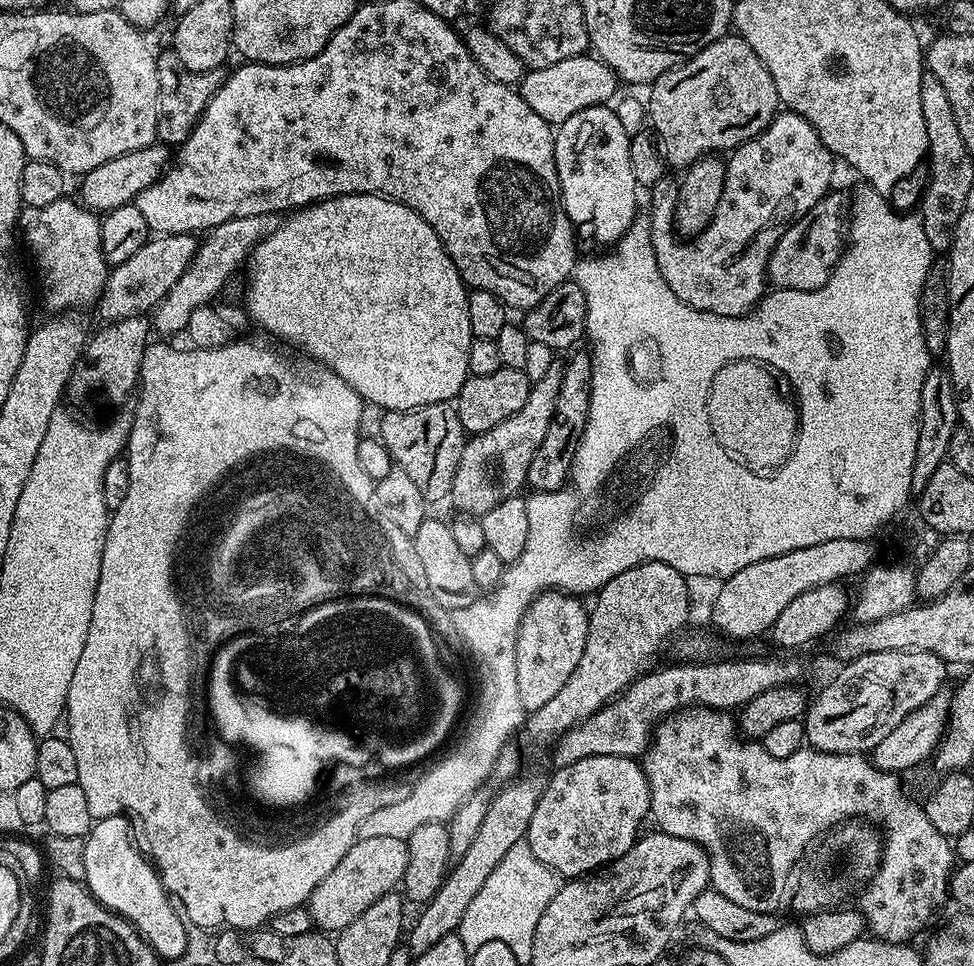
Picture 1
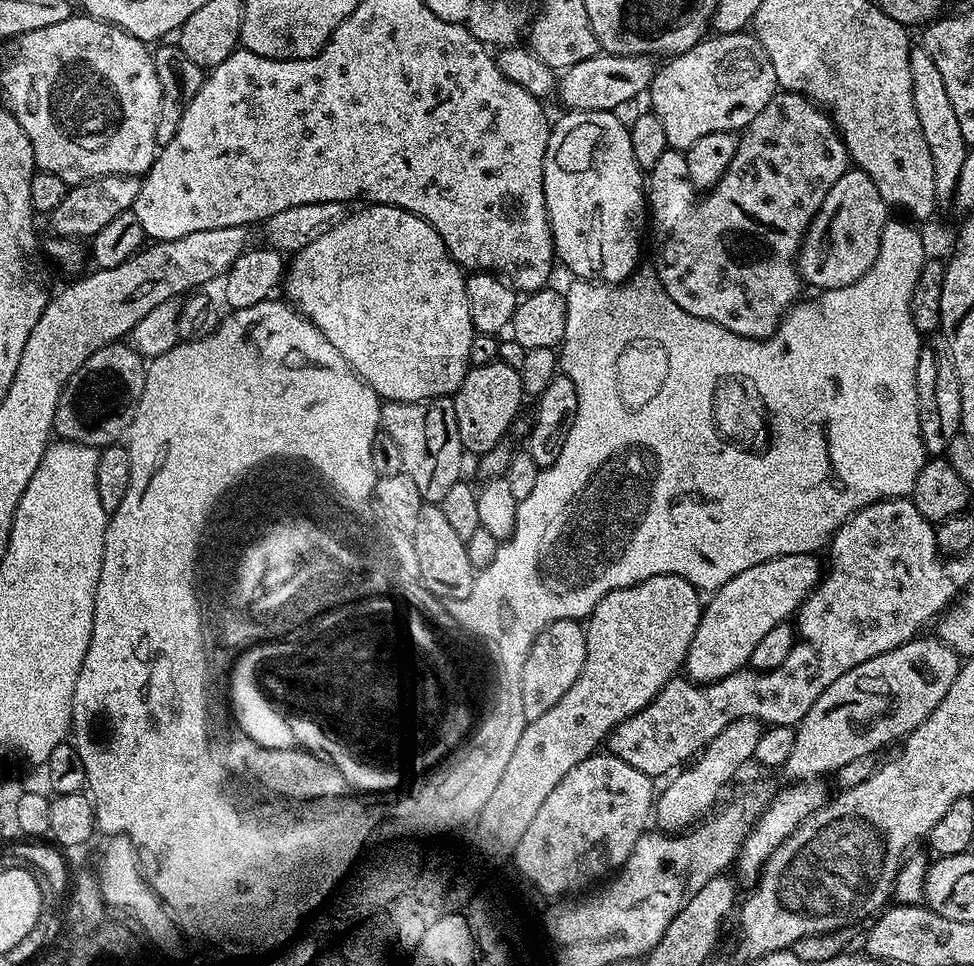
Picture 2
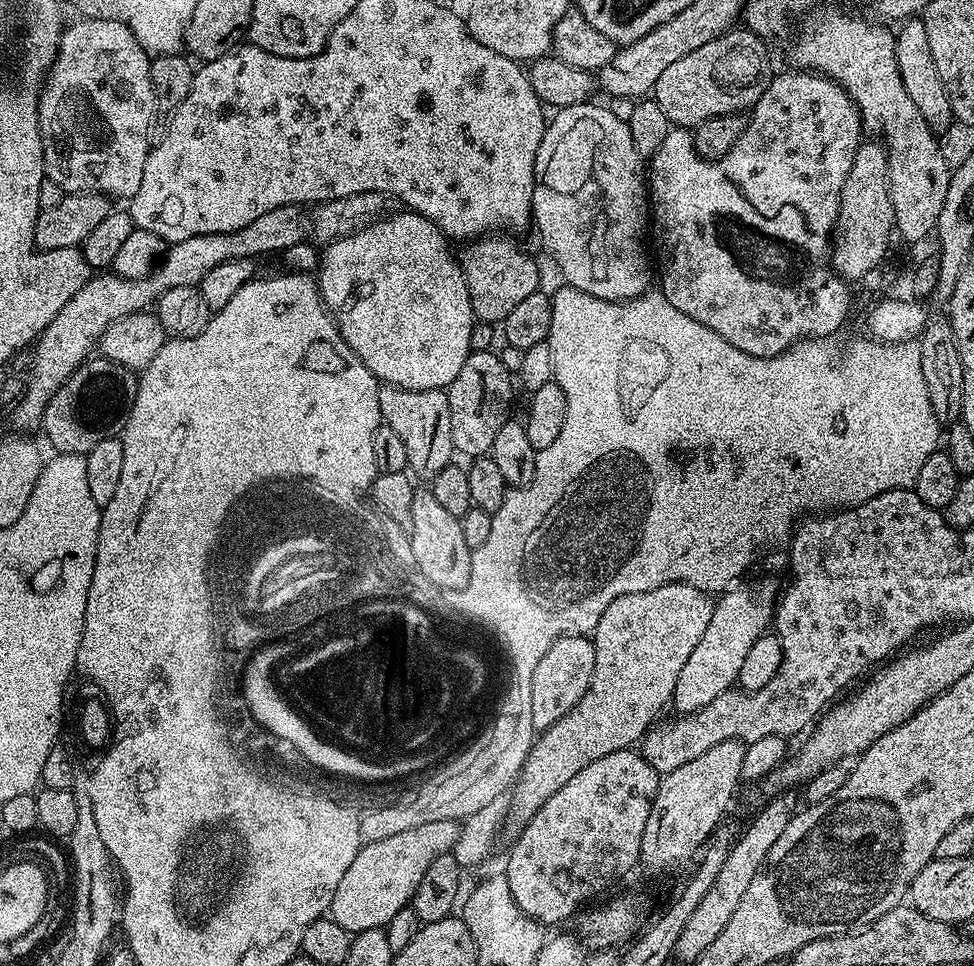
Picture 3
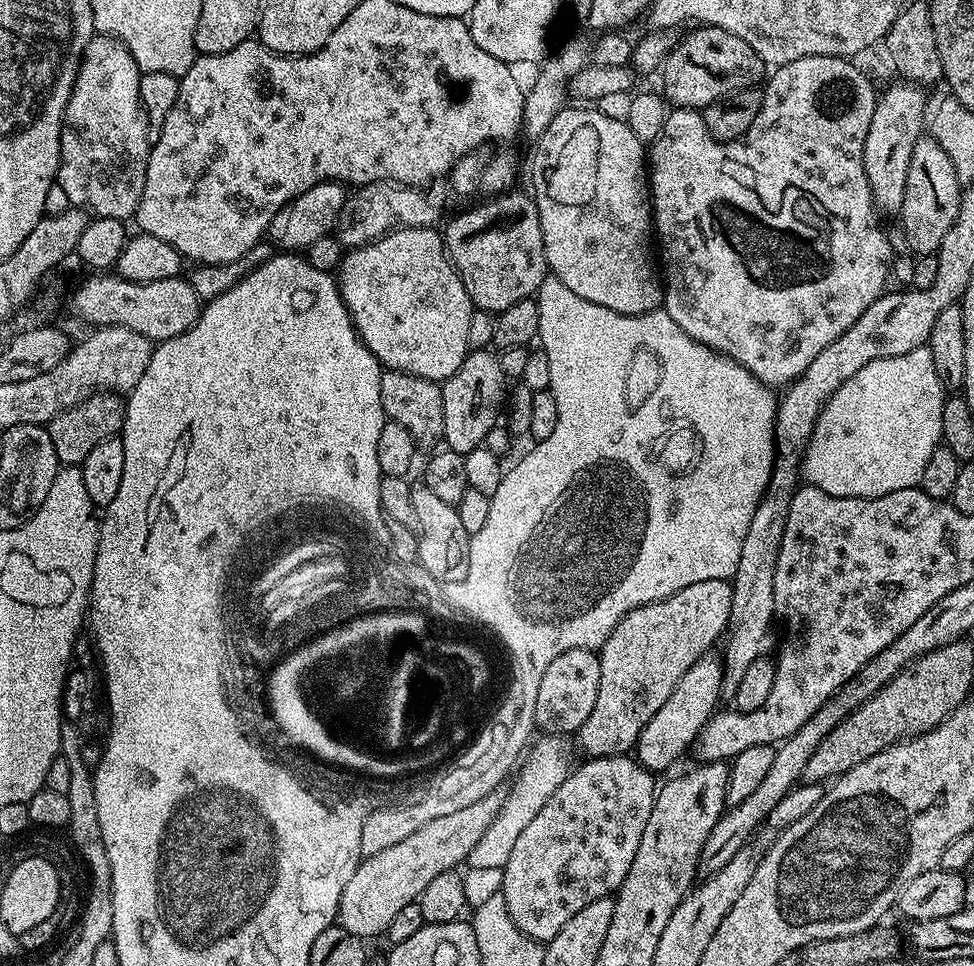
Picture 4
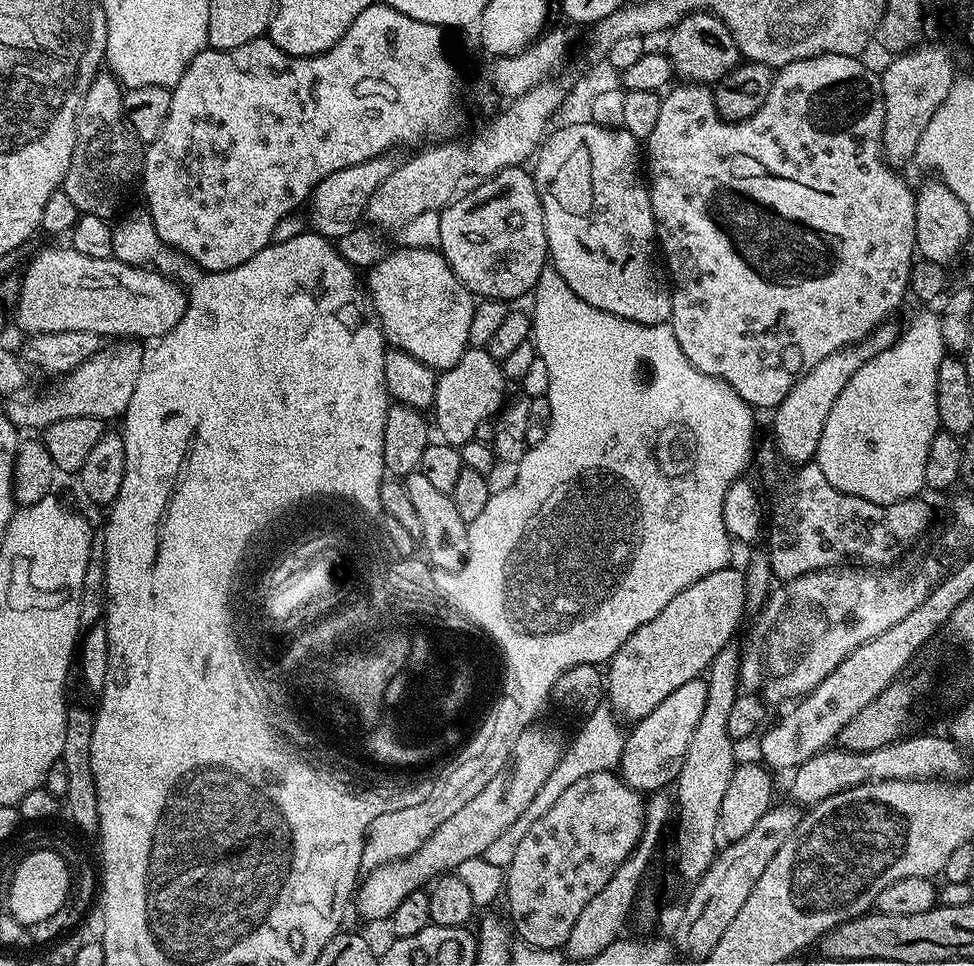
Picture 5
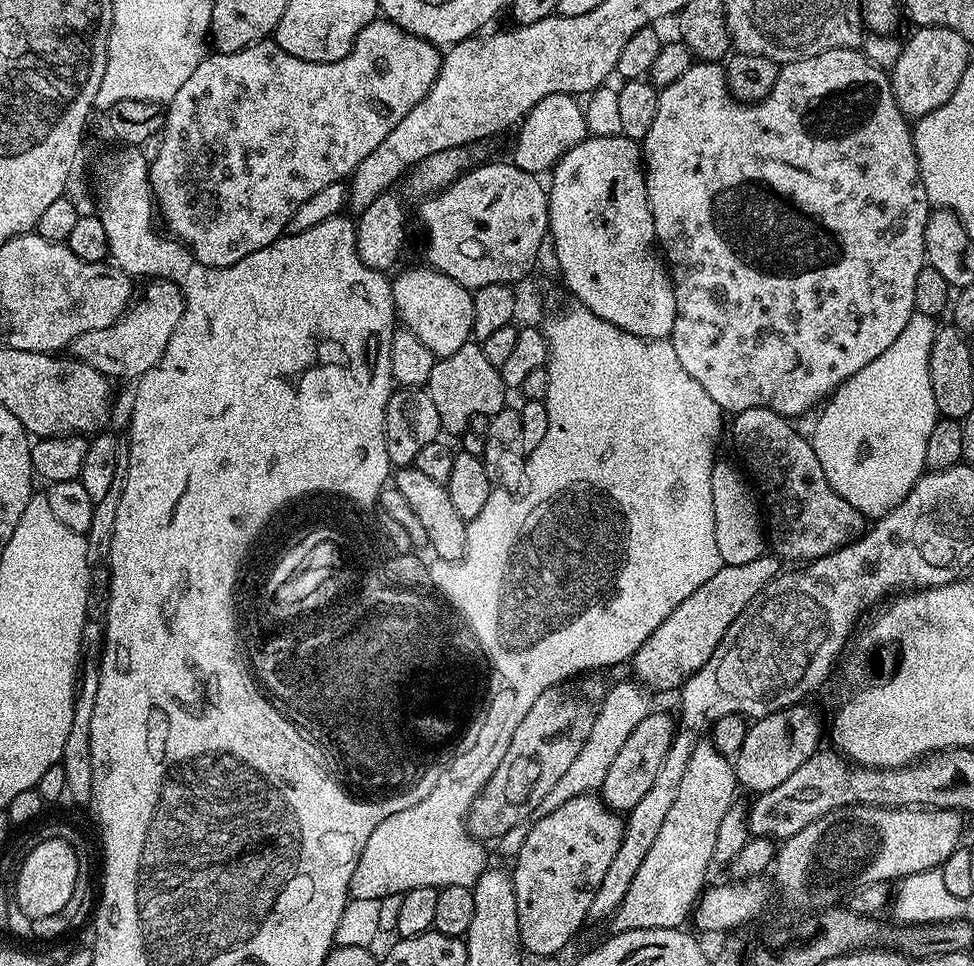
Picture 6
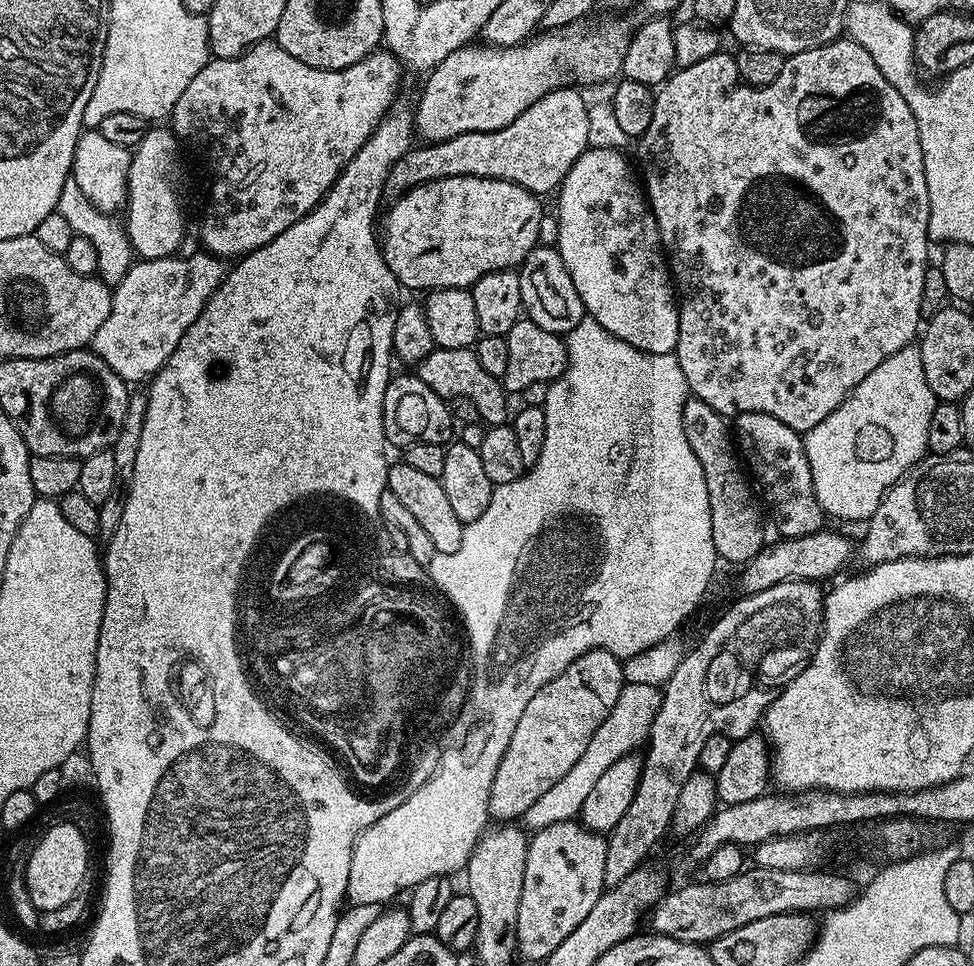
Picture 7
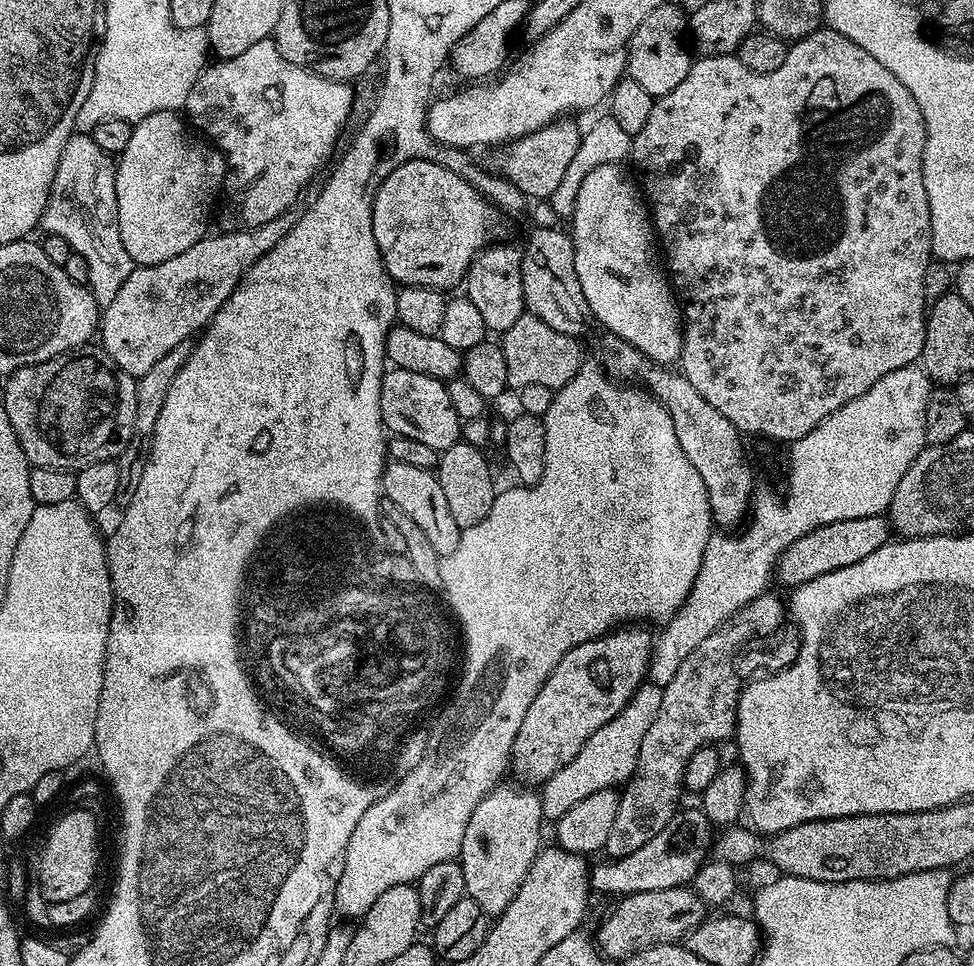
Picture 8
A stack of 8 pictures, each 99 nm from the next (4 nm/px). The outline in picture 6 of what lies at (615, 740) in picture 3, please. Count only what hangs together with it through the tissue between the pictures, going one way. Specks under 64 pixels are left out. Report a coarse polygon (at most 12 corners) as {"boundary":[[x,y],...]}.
{"boundary":[[763,554],[717,567],[638,646],[631,675],[679,689],[781,571]]}

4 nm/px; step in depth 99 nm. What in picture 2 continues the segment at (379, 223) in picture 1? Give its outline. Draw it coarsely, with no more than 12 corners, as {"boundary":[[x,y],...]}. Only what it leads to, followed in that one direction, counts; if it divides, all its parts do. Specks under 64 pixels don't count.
{"boundary":[[360,206],[282,288],[381,401],[469,370],[465,269]]}

